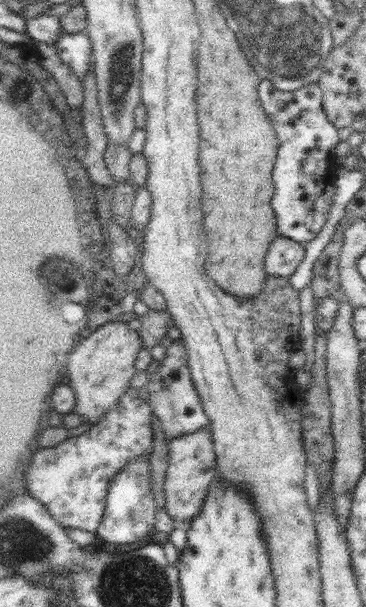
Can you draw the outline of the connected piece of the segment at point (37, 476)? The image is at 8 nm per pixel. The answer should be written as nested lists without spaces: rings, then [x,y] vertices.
[[[130,387],[96,424],[91,425],[91,429],[77,437],[67,437],[57,441],[57,445],[52,448],[40,448],[27,465],[29,494],[44,504],[64,529],[80,529],[97,533],[113,478],[116,478],[116,475],[131,460],[153,451],[152,427],[150,427],[153,408],[139,391],[137,388]]]

